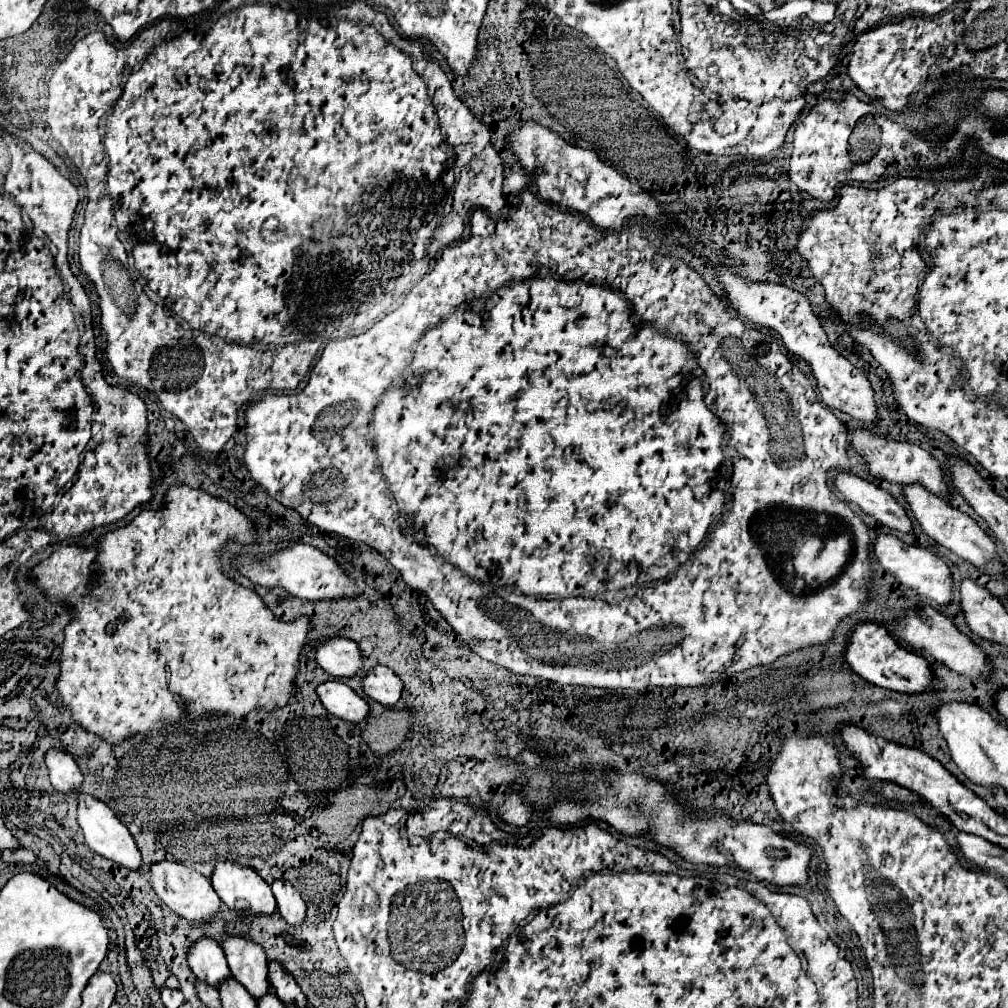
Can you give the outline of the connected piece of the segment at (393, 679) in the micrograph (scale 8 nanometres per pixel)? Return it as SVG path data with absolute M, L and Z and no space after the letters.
M375 666L363 680L363 690L369 698L381 702L383 706L395 706L403 694L401 678L387 666Z

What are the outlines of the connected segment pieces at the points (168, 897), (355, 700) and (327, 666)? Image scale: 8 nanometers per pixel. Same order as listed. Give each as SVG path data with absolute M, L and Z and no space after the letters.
M159 862L151 866L151 886L157 892L157 896L181 918L185 918L191 924L207 924L211 922L221 908L221 898L215 894L211 880L205 878L201 872L187 868L179 862Z
M325 682L321 686L317 686L317 694L319 700L323 702L323 706L337 718L351 722L351 724L359 724L365 722L369 716L369 704L365 698L357 696L347 684L343 682Z
M333 638L321 644L315 660L333 678L353 678L363 668L363 652L349 638Z

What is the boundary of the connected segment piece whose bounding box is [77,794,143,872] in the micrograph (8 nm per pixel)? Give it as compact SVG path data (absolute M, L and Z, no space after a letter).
M81 794L79 796L79 814L77 814L77 818L79 818L79 826L85 834L85 842L89 844L89 848L93 852L97 852L97 854L105 856L107 860L113 860L115 864L125 866L133 872L143 872L143 858L141 858L141 852L135 844L135 840L131 838L129 830L119 822L115 812L107 804L95 800L93 796Z

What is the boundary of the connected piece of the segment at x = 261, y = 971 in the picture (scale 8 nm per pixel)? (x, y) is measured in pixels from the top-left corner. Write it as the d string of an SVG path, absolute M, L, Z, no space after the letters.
M235 936L235 938L227 938L221 948L227 956L233 978L239 984L243 984L255 1000L273 992L273 986L269 982L269 968L267 968L269 962L259 944Z

